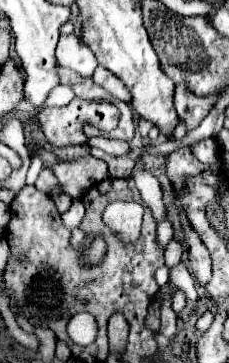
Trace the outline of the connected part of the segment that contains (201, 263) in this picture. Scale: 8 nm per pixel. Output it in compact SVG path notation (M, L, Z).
M182 211L182 227L184 227L184 237L186 237L186 245L190 251L190 271L196 277L198 285L206 287L212 279L212 265L210 265L210 253L208 249L204 249L204 243L200 241L198 233L190 227L184 211Z

